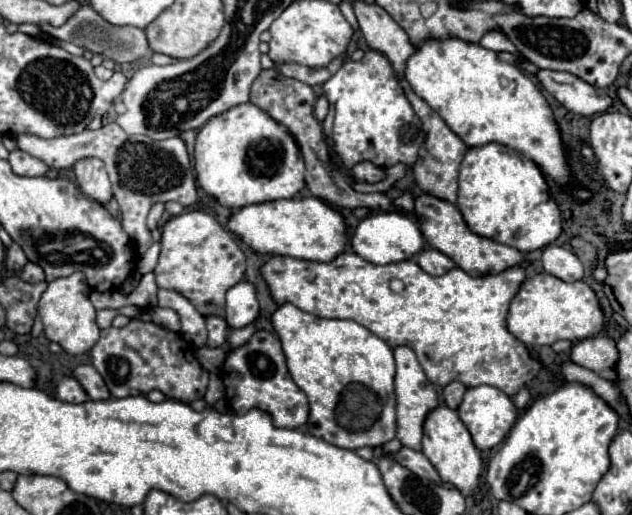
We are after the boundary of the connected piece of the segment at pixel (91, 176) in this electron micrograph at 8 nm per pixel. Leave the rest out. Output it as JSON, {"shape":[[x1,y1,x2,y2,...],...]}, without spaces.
{"shape":[[85,157,79,159,73,167,79,189,93,201,107,205,107,201,111,199,111,183,109,183,109,175,105,171,105,163,101,163,101,159,95,157]]}

